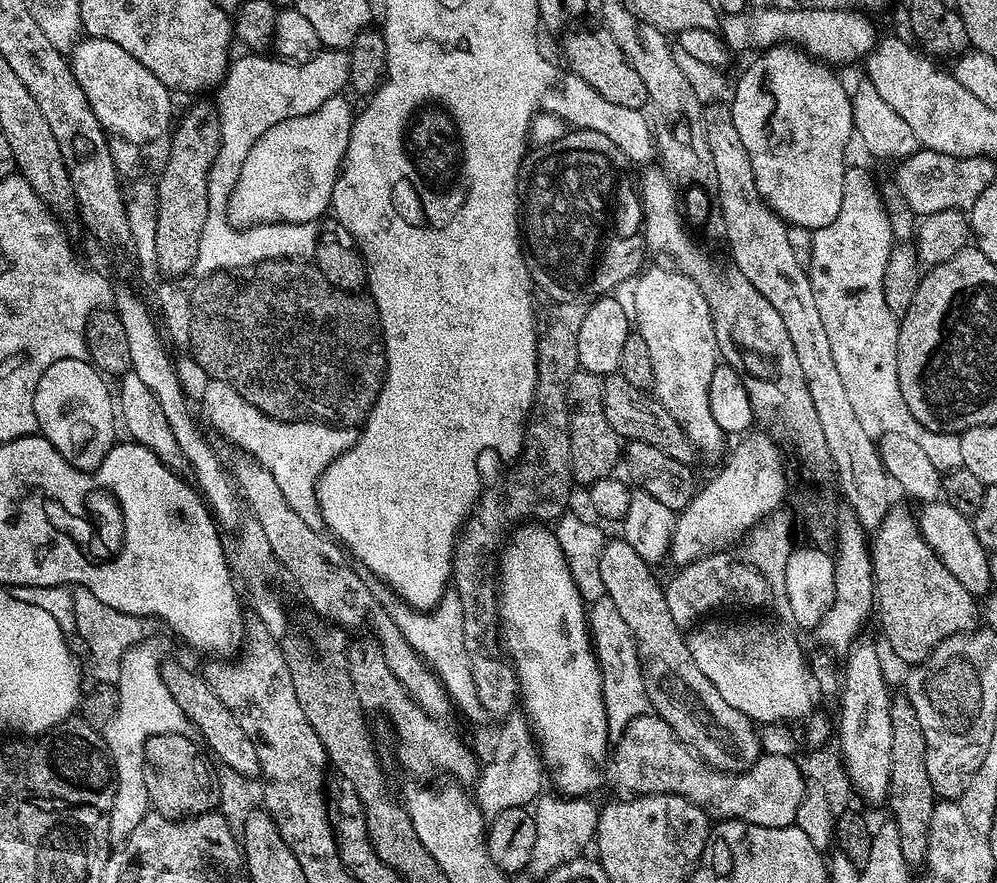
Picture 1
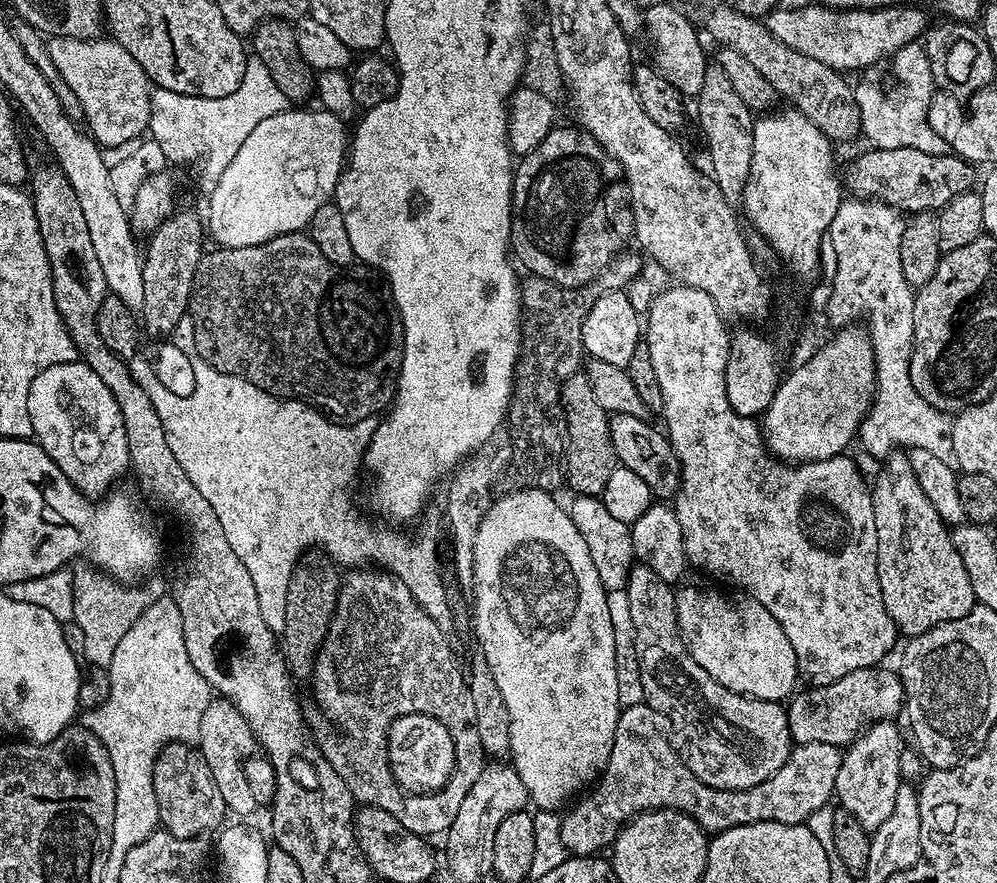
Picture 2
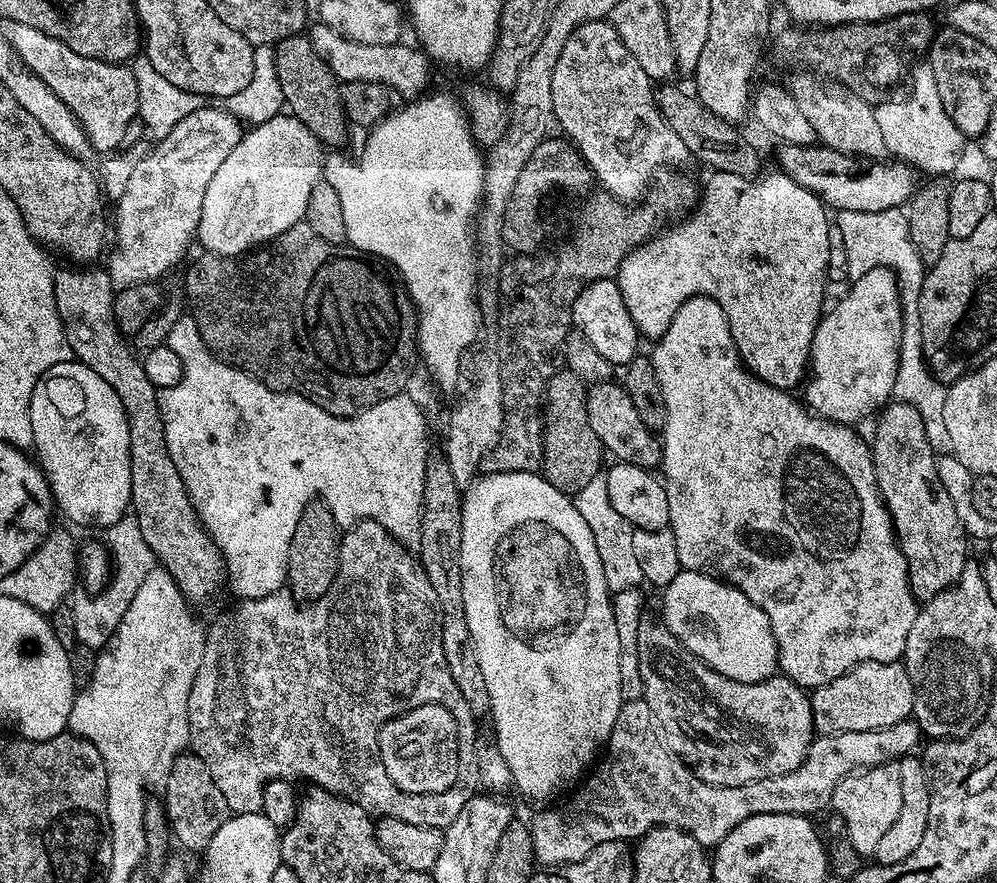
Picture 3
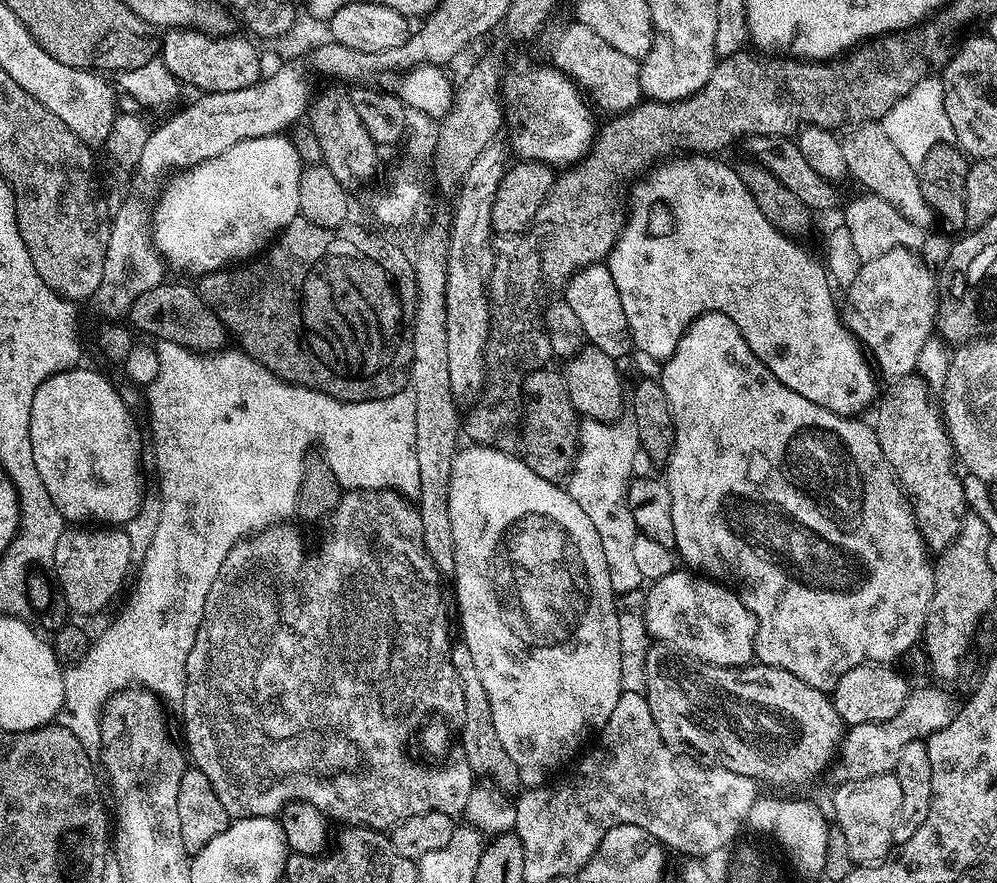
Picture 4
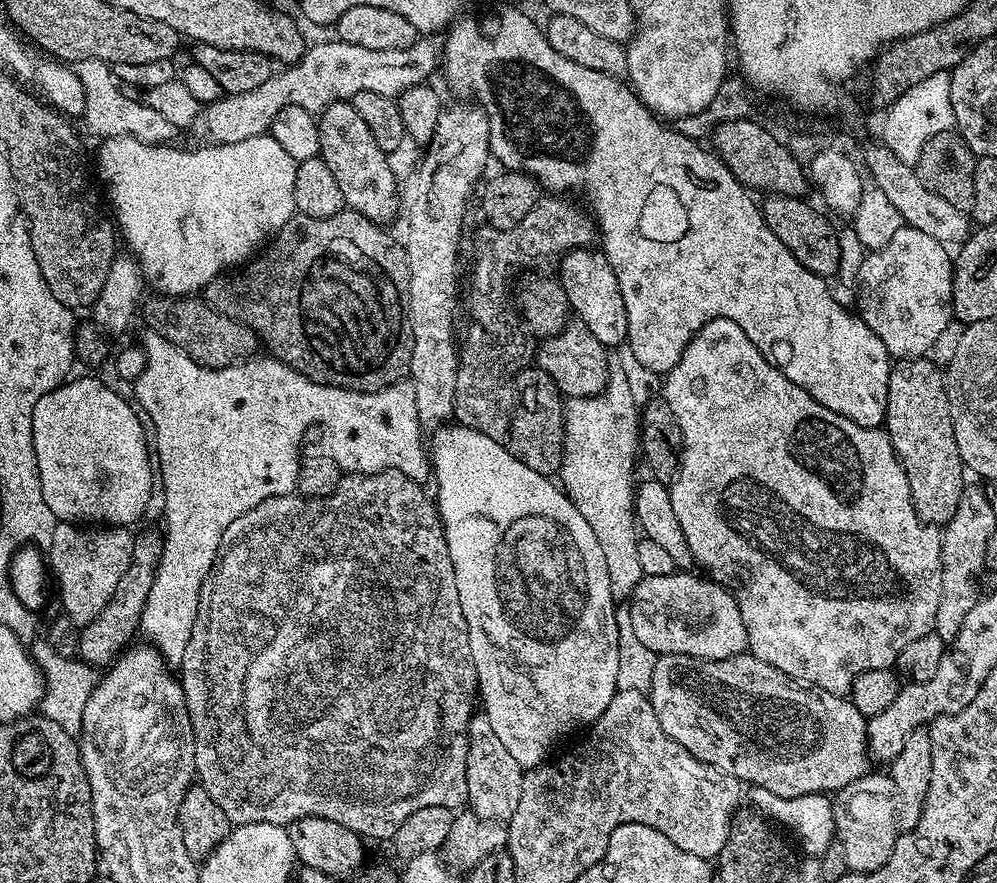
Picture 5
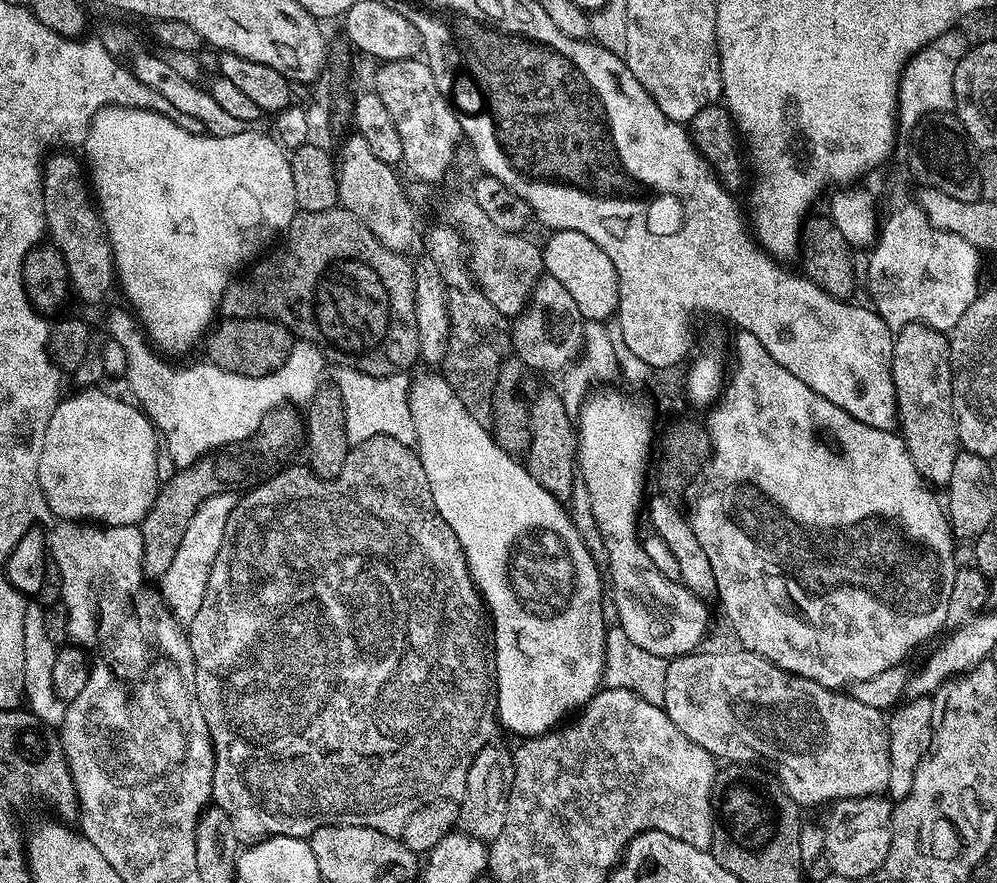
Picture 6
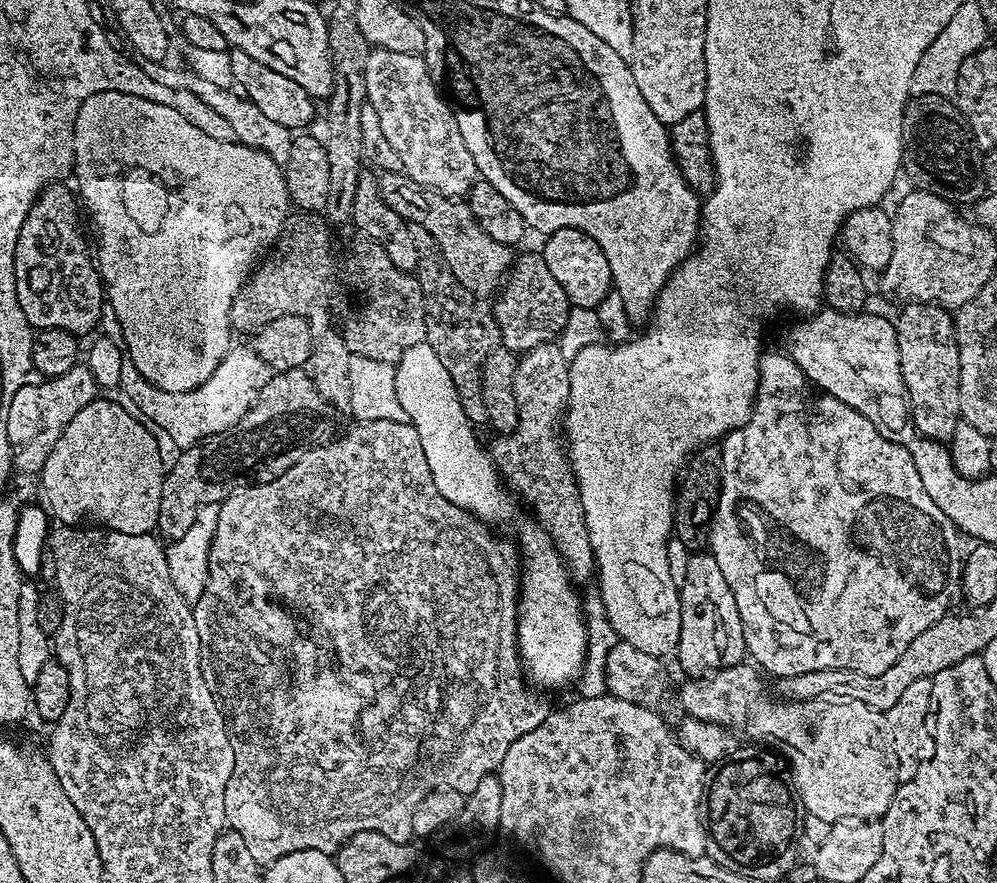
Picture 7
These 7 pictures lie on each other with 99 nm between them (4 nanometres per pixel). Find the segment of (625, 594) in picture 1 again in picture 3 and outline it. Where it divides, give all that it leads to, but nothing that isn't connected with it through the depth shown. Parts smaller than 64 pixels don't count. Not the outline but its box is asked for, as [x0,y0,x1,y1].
[638,614,814,788]

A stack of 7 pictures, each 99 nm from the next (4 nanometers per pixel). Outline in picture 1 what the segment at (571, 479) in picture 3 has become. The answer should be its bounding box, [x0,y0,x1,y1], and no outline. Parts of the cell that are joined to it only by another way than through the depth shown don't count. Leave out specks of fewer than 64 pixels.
[566,374,622,486]

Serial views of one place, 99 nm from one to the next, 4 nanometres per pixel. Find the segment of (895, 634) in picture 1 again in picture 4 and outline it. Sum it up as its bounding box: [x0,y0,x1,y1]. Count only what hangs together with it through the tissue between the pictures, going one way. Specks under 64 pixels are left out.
[874,375,966,550]

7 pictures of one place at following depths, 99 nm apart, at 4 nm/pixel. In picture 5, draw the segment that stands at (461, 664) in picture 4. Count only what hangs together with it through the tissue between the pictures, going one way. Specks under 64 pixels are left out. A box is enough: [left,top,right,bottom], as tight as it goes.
[466,714,525,825]

